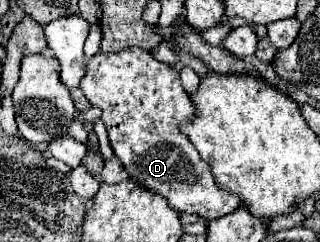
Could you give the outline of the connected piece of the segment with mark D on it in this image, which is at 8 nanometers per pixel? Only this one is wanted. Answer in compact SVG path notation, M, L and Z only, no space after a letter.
M143 48L97 52L87 58L87 72L79 86L91 106L103 110L101 120L107 126L113 154L141 188L167 198L175 212L195 212L205 220L219 218L241 206L239 196L215 186L209 166L181 132L183 122L197 118L197 108L183 90L179 72L169 64L159 62Z

